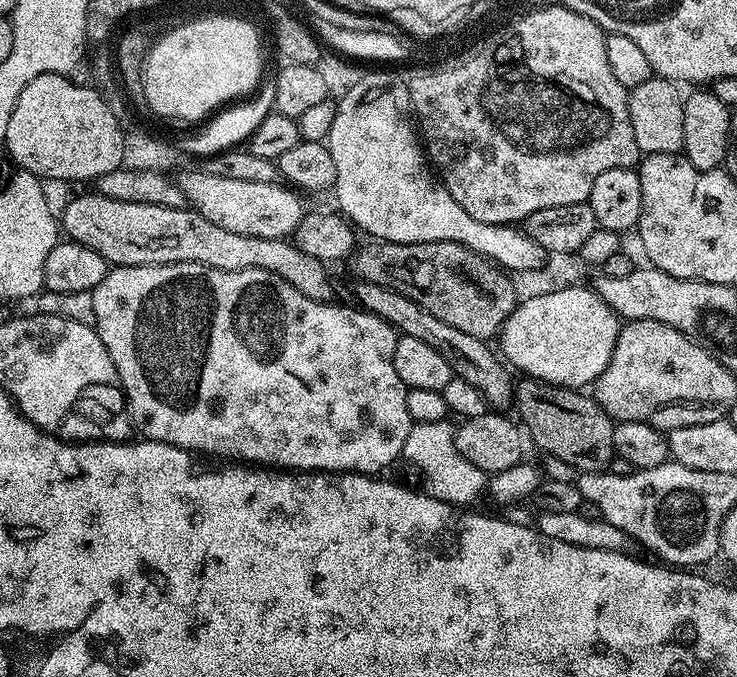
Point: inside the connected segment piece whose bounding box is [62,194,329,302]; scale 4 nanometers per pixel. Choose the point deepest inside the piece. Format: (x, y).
(123, 232)

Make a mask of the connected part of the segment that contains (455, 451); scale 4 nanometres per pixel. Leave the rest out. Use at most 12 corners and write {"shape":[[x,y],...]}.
{"shape":[[448,420],[413,423],[403,463],[438,502],[472,506],[489,477]]}

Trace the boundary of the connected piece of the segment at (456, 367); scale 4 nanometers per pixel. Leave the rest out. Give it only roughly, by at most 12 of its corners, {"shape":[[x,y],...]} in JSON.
{"shape":[[357,279],[357,309],[422,338],[493,409],[513,377],[485,341],[446,326],[406,294]]}

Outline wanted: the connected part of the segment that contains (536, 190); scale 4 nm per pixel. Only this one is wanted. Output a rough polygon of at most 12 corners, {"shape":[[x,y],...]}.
{"shape":[[524,36],[550,88],[484,60],[407,77],[426,155],[478,222],[583,204],[636,168],[605,36]]}

